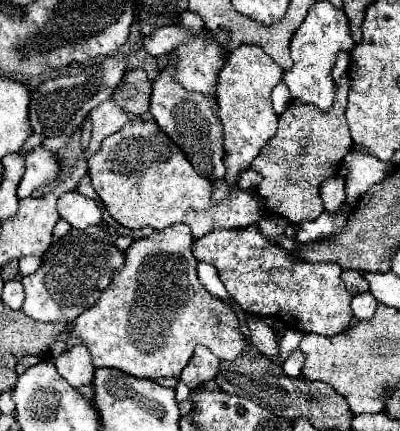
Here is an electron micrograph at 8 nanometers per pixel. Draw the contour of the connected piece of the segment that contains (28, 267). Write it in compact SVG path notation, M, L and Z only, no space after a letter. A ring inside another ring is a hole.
M27 256L27 258L21 258L21 260L19 260L19 272L21 272L21 276L35 274L39 268L41 268L41 258Z

